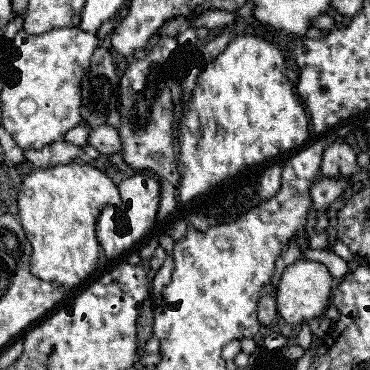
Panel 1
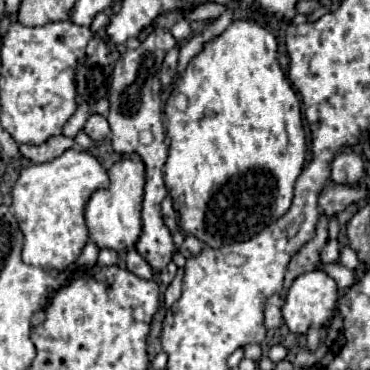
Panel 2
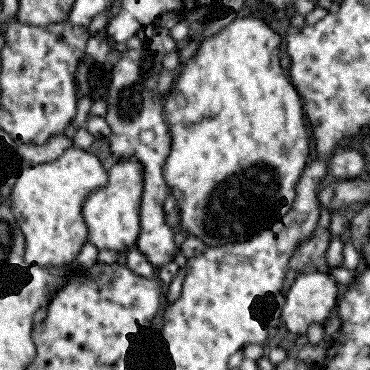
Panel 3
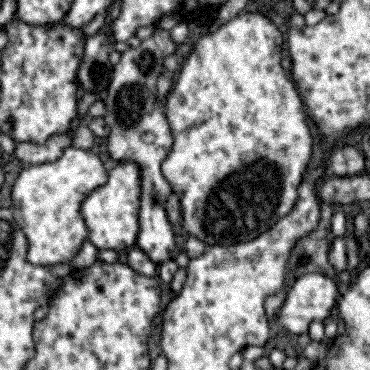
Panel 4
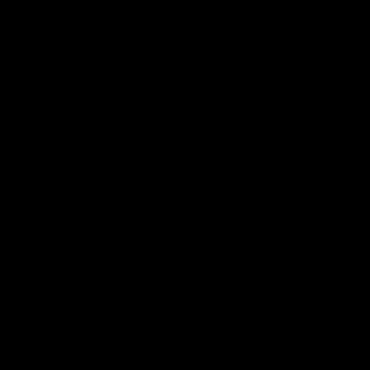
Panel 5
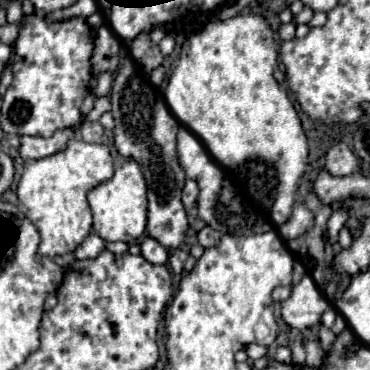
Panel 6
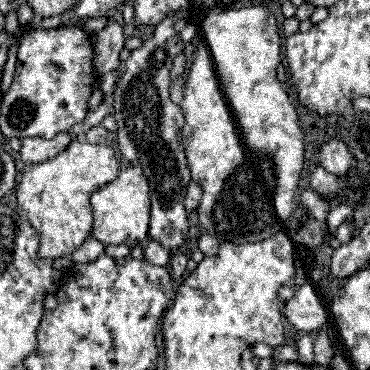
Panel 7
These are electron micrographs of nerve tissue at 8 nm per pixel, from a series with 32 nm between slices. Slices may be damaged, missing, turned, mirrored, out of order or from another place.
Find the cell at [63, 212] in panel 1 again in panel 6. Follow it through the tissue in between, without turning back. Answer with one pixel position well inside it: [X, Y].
[53, 192]

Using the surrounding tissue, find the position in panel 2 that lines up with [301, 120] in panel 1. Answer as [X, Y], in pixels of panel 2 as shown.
[291, 105]

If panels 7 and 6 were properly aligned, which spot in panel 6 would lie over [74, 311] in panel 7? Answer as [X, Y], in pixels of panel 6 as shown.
[76, 307]

